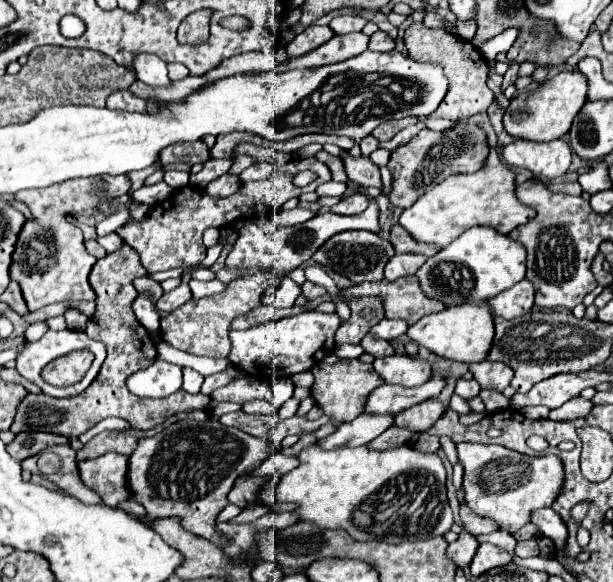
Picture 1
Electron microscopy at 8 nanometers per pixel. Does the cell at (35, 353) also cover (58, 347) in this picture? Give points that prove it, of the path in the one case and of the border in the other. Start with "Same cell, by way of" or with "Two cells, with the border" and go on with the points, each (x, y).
Same cell, by way of (47, 352)

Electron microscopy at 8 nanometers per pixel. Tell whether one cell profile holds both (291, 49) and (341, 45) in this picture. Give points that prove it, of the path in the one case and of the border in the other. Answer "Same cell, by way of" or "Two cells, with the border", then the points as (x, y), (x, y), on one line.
Two cells, with the border (288, 61), (312, 53), (316, 48), (328, 42), (330, 38), (333, 38), (335, 34)

